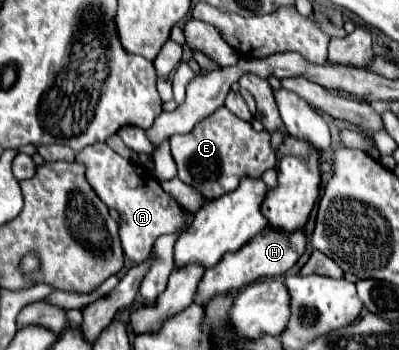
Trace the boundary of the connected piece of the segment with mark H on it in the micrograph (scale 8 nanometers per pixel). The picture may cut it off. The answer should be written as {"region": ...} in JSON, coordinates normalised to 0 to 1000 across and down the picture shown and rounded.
{"region":[[[674,649],[649,677],[639,677],[639,689],[629,689],[629,700],[614,700],[609,711],[599,711],[599,723],[589,723],[589,734],[569,734],[569,746],[559,746],[559,757],[514,774],[514,786],[499,809],[499,826],[489,837],[489,866],[514,877],[524,866],[524,854],[534,854],[544,843],[564,843],[584,826],[609,826],[629,803],[714,786],[744,751],[744,740],[759,729],[759,717],[764,717],[759,654],[714,666],[714,660],[689,660]]]}

